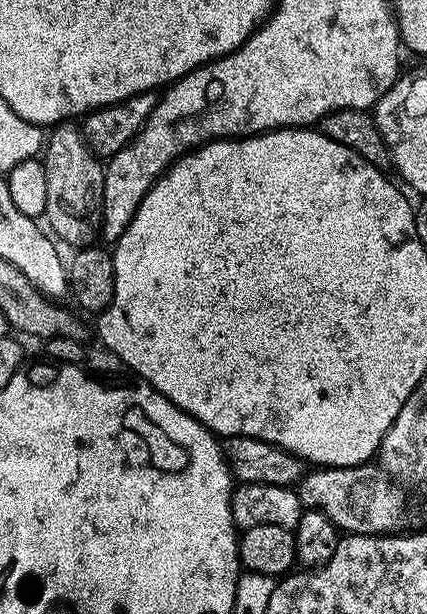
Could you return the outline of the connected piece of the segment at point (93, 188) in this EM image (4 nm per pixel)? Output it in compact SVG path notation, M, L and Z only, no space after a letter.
M57 125L52 128L43 147L45 165L45 213L48 230L62 244L70 243L73 249L88 247L98 238L101 229L101 206L105 168L102 160L93 154L84 134L73 125Z

